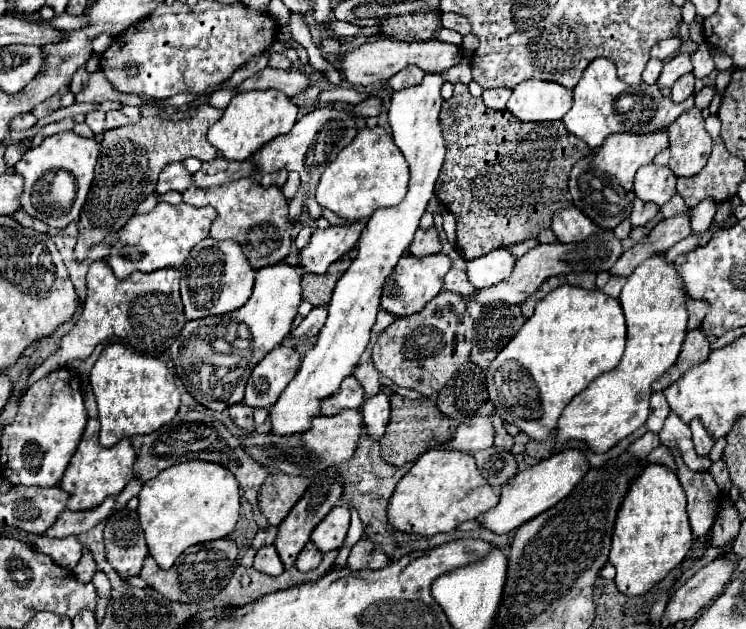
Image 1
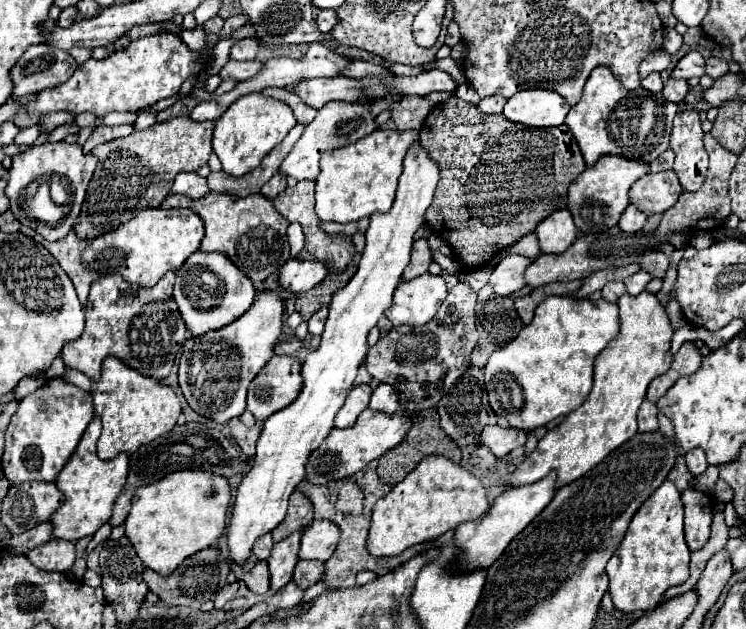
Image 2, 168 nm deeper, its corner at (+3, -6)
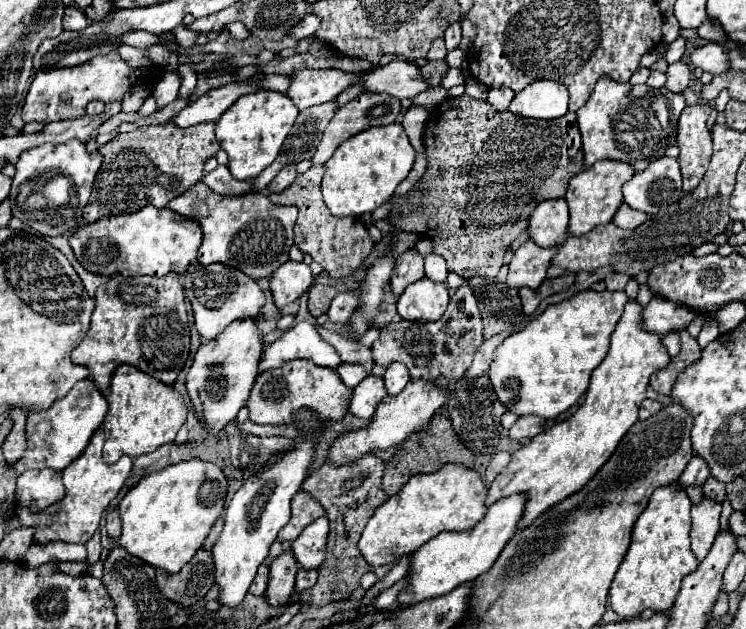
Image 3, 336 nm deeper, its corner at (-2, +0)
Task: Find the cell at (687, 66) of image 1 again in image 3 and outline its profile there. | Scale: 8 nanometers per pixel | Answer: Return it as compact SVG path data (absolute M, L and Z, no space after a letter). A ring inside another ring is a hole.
M706 43L692 51L690 61L694 67L708 71L712 75L724 73L728 69L728 51L726 51L726 47L722 47L718 43Z

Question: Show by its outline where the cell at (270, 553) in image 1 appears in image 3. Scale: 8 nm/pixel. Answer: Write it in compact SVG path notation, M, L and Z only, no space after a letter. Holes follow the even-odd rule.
M262 565L262 567L258 567L258 573L250 585L250 593L252 595L264 595L266 587L268 587L268 567Z

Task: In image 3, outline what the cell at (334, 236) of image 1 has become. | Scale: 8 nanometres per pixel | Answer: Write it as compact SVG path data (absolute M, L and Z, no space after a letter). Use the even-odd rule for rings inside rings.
M288 261L282 267L278 267L278 271L274 271L270 279L270 289L274 295L276 307L282 309L284 305L298 299L302 293L308 291L312 281L314 281L314 273L310 265L306 265L304 261L300 263Z

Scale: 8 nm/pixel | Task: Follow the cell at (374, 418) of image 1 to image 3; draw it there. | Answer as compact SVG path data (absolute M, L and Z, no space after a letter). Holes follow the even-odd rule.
M394 363L386 369L386 375L384 375L384 385L386 385L386 391L388 395L398 395L410 381L410 375L408 375L408 369L402 365L402 363Z

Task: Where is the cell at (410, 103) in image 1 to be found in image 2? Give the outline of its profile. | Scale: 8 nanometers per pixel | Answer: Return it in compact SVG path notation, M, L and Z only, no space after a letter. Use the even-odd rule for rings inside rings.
M419 143L405 155L403 167L405 169L399 179L393 207L387 213L371 215L371 225L365 233L367 245L355 277L331 299L321 345L317 351L309 353L303 363L301 395L289 407L273 413L263 423L263 433L257 441L257 455L251 471L239 483L231 523L227 527L229 559L237 565L247 563L255 541L261 535L271 533L285 519L289 495L305 479L309 455L333 429L333 417L345 403L345 397L357 377L357 369L367 357L367 335L377 325L385 309L393 303L393 291L397 289L401 273L409 263L413 235L423 225L423 215L431 205L433 191L439 181L437 163L421 149Z

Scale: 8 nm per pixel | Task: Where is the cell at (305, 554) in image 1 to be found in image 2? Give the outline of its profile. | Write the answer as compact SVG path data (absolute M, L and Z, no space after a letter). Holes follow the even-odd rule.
M299 561L293 573L293 583L301 589L315 585L323 577L323 563L321 561Z

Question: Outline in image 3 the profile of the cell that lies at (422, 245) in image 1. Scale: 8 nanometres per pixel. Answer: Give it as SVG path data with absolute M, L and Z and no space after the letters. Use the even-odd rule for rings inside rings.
M408 249L396 261L396 269L394 269L390 287L396 295L400 295L406 289L406 285L422 277L424 277L424 255L420 255L416 249Z

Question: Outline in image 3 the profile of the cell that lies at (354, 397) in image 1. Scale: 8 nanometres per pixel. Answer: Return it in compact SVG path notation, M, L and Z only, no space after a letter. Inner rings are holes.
M368 375L366 379L362 379L354 391L352 391L352 403L348 407L348 411L358 417L368 421L374 415L374 409L378 405L378 401L382 401L386 397L386 389L384 389L384 381L382 377L374 377Z

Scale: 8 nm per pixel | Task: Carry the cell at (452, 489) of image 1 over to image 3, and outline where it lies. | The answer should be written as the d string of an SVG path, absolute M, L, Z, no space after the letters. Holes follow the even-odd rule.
M446 463L446 467L440 467L434 473L414 475L396 495L388 497L386 503L374 511L362 531L358 543L360 553L370 565L378 567L420 549L442 531L464 531L474 527L488 511L486 495L488 489L482 475L460 463Z

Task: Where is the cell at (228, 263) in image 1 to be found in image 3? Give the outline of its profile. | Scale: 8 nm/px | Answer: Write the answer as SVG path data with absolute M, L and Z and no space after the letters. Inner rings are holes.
M192 263L184 275L184 293L192 305L194 325L200 337L204 337L204 343L214 339L236 319L258 317L260 307L264 305L264 293L258 283L246 273L234 267L226 267L224 263L214 263L210 267L202 267L202 263Z

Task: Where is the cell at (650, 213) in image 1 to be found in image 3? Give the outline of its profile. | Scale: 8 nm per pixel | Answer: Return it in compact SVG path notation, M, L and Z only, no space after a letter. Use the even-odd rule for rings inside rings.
M622 203L622 207L618 209L618 213L614 215L614 223L622 229L636 229L638 225L642 225L648 219L648 215L644 211L634 211L630 205Z

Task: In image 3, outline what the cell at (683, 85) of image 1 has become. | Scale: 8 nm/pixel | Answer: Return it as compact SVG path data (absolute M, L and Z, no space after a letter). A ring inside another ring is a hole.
M682 61L672 63L672 65L668 65L666 77L668 77L666 89L670 89L672 93L682 93L690 83L690 67Z

